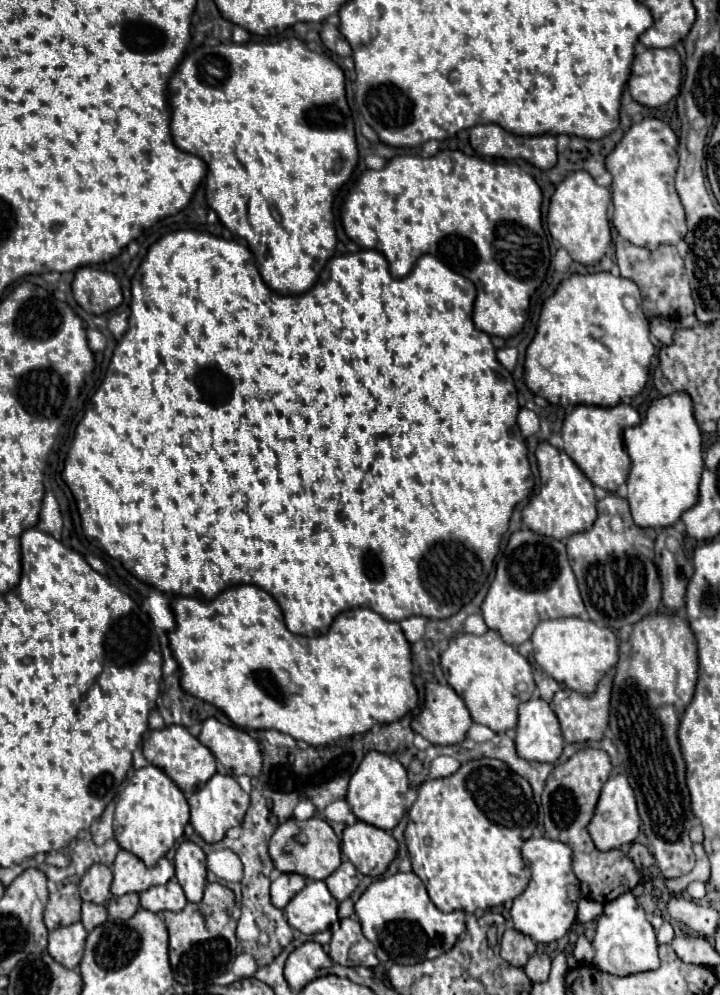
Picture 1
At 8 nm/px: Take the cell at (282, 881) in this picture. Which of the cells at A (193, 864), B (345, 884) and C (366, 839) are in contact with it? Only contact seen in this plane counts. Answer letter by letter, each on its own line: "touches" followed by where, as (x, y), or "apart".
A: apart
B: apart
C: apart

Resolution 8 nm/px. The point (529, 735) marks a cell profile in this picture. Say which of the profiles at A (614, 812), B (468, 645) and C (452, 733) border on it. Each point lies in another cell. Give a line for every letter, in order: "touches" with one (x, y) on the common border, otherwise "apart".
A: apart
B: touches (517, 710)
C: apart

